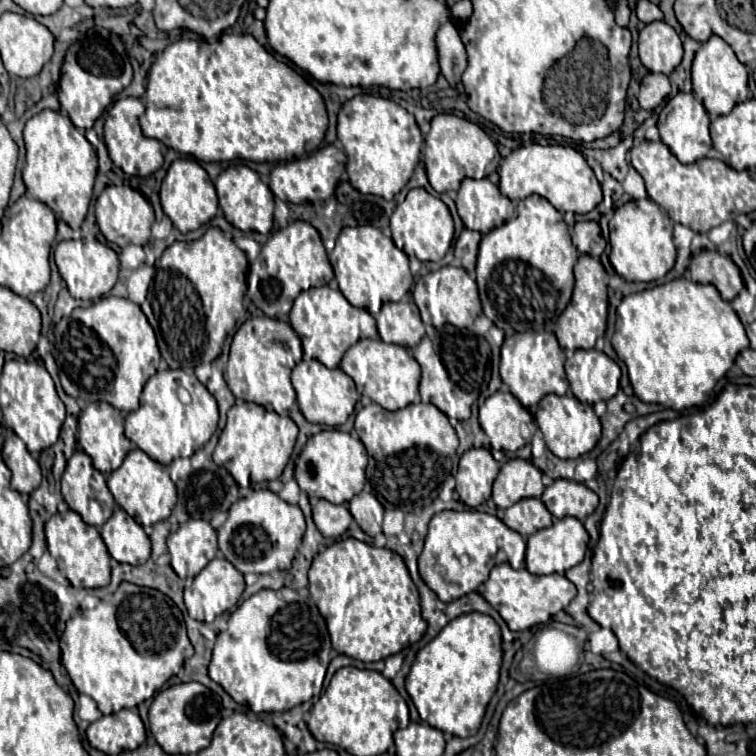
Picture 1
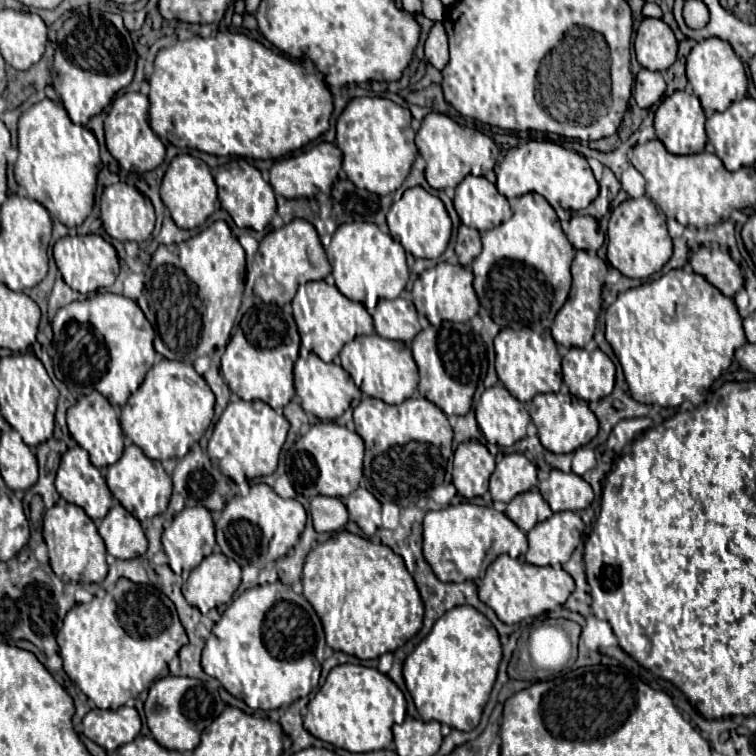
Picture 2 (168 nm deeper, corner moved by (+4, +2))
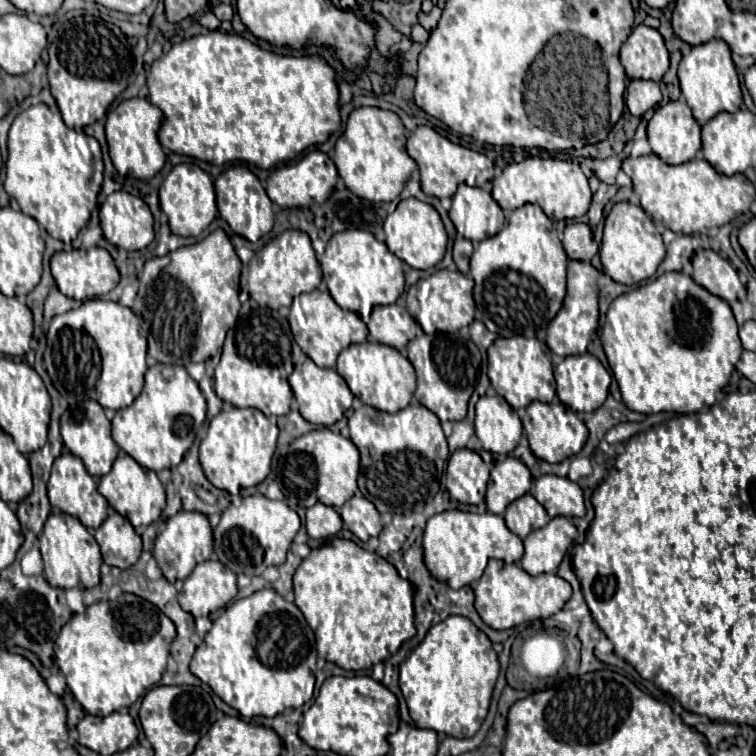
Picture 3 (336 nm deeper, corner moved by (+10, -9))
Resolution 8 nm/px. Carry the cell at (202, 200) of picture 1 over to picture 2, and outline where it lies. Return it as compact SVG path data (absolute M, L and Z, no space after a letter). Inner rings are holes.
M176 155L162 179L160 197L180 229L194 229L202 225L216 209L216 183L202 159L196 159L192 155Z

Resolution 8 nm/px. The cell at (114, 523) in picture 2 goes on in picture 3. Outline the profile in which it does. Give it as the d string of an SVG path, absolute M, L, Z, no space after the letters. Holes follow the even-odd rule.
M110 512L110 516L102 522L94 536L108 566L126 570L136 564L142 552L140 536L134 532L132 524L118 512Z

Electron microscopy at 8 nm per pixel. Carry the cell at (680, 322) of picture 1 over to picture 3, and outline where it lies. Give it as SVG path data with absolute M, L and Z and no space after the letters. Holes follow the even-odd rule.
M668 272L656 280L638 286L636 290L618 296L606 314L602 328L602 346L610 370L620 386L622 402L642 414L658 412L700 412L716 402L718 392L728 384L734 364L742 354L738 326L734 314L718 296L712 296L704 286L696 284L692 276L682 272Z

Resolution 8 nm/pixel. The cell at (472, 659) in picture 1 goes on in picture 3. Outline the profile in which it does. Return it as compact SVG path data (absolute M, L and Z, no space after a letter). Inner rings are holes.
M448 616L446 620L434 624L428 630L426 638L400 664L400 690L406 698L410 716L418 728L432 728L436 732L444 732L454 738L472 738L480 730L488 714L490 698L492 698L492 690L494 690L498 674L500 674L498 656L488 636L480 632L468 618Z

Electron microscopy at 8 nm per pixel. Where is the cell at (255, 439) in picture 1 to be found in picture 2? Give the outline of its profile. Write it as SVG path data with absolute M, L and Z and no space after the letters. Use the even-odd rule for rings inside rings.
M232 401L222 417L218 419L214 433L208 441L208 455L212 459L218 459L220 471L236 481L238 485L244 483L244 479L256 479L264 475L272 475L278 465L280 449L286 441L290 423L284 415L278 415L270 405L262 401Z

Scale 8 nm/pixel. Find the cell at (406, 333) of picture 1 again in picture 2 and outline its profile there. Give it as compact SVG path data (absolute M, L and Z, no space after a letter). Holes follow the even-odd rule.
M404 297L392 301L388 299L378 301L372 317L374 317L376 333L386 339L410 343L416 337L416 333L422 329L414 303Z

